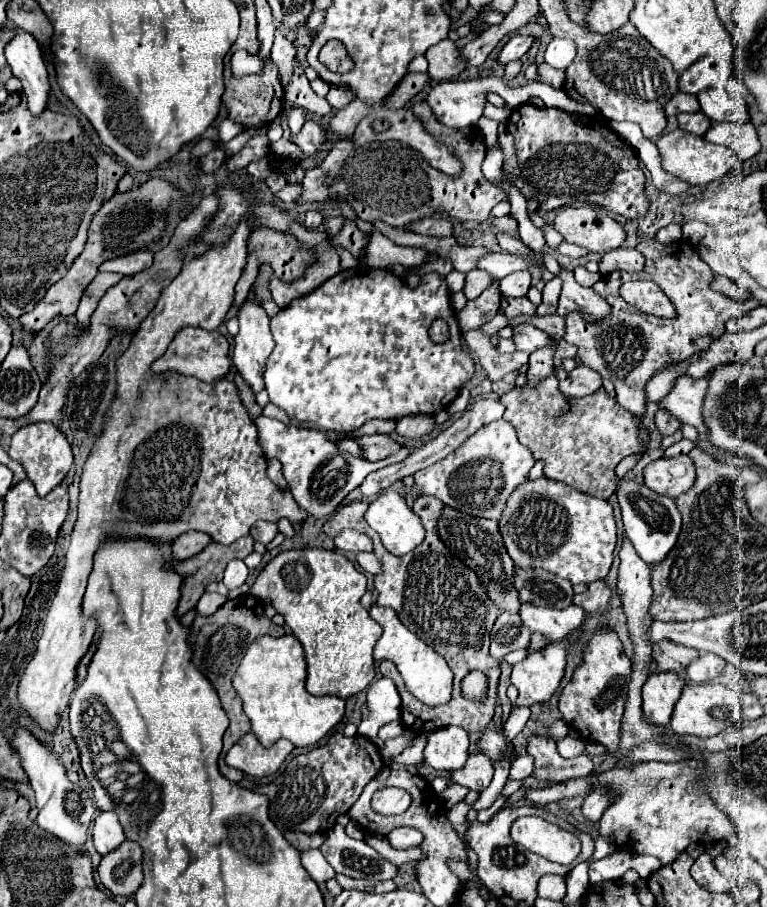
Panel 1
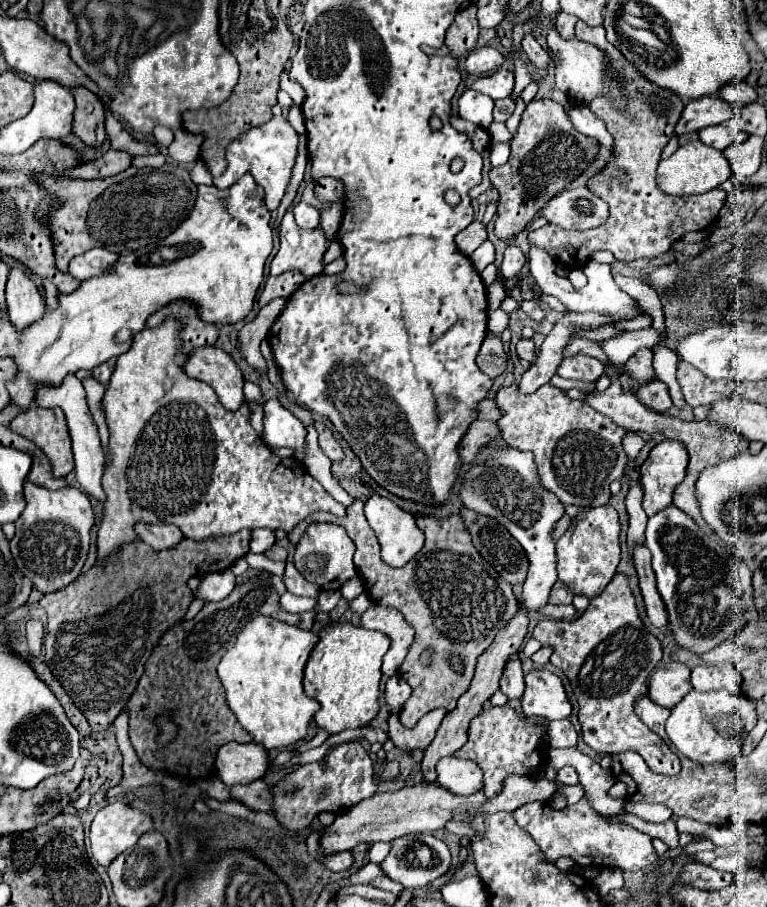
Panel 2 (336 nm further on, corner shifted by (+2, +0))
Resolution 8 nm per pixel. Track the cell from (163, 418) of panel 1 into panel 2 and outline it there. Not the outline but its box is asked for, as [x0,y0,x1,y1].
[97,317,345,563]

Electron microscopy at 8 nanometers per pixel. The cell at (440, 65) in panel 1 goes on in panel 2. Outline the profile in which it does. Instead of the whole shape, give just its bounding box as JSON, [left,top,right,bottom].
[465,47,503,75]

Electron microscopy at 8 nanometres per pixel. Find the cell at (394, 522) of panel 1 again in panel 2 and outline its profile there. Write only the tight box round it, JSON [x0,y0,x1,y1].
[365,495,423,567]

